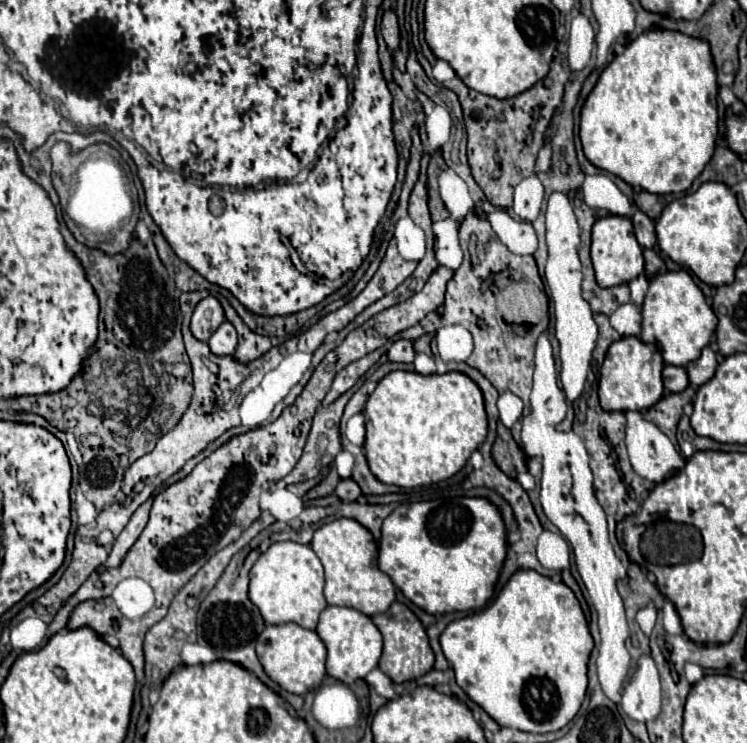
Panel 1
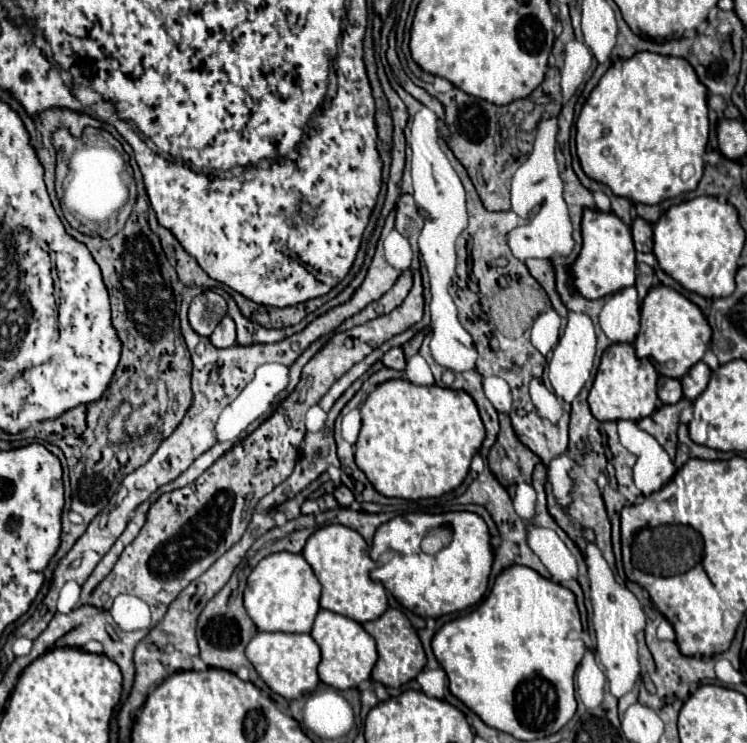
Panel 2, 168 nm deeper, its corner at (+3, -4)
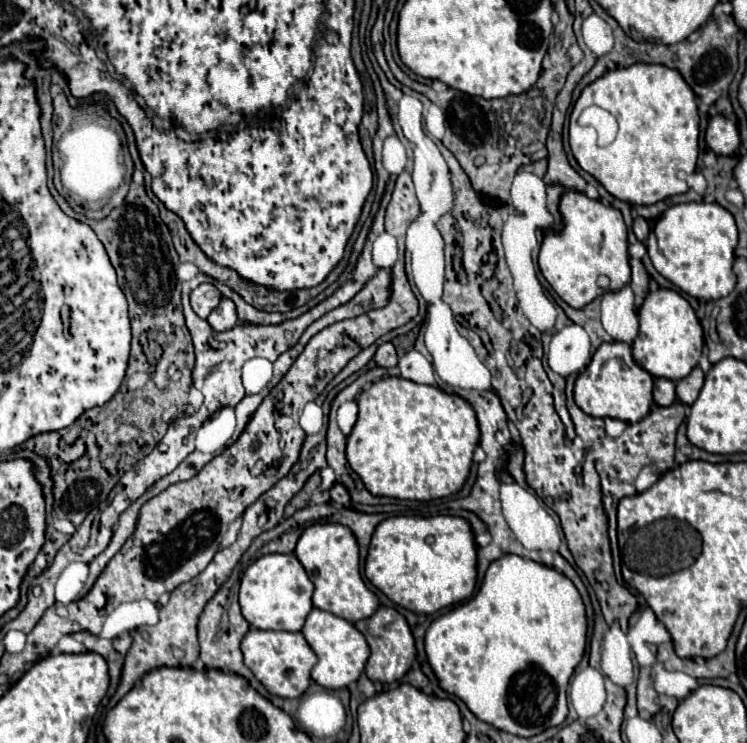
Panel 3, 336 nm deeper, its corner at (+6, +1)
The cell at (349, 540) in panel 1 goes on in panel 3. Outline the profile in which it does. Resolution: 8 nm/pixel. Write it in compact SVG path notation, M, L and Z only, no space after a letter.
M312 524L308 526L294 550L296 558L306 568L312 584L314 596L312 602L320 610L328 610L348 622L358 622L372 616L378 608L378 596L364 584L360 576L360 552L358 542L348 526L340 524Z

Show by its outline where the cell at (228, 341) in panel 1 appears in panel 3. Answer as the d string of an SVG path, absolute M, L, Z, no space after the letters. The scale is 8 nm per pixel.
M222 298L218 308L214 308L212 314L208 316L208 324L216 332L224 332L224 330L230 330L232 326L236 326L238 318L236 318L236 306L234 306L234 302L228 300L228 298Z

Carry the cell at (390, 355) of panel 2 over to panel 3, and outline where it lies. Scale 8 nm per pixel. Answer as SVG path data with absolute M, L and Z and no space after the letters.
M384 342L378 346L376 350L376 356L374 356L376 364L378 366L384 366L384 368L390 368L390 366L396 366L398 364L398 356L396 356L396 350L390 342Z

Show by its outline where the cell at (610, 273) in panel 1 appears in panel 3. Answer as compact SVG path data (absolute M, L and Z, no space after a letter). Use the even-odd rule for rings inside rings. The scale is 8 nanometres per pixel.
M564 192L560 198L564 230L560 234L546 232L540 248L540 272L556 290L556 294L572 308L582 308L604 292L620 290L630 282L626 224L620 210L604 206L600 200L590 200L582 192ZM608 276L610 286L600 288L598 278Z

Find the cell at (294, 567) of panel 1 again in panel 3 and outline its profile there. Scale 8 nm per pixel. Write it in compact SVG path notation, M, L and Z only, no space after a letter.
M266 554L258 558L242 576L240 608L244 618L258 630L302 630L312 606L314 584L294 554Z

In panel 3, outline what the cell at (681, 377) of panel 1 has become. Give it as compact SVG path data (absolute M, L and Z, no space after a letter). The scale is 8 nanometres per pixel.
M656 378L656 390L654 390L654 402L658 406L670 406L676 402L676 382L668 378Z

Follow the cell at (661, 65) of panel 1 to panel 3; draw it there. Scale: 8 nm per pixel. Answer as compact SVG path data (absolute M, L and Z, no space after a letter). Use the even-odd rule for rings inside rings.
M638 62L626 68L614 68L582 90L570 114L568 134L570 134L572 154L578 160L580 168L588 172L590 176L594 176L612 196L616 196L618 200L630 202L632 206L654 204L658 200L664 200L674 194L684 194L688 190L688 184L676 178L678 170L684 170L686 174L692 174L696 170L698 136L700 136L700 114L698 114L696 94L692 94L692 88L688 86L688 82L684 82L684 78L680 78L680 72L676 68L668 68L660 64L646 64L646 62ZM592 104L608 110L618 120L618 126L620 126L616 140L606 148L600 148L596 144L596 134L578 126L580 112Z

